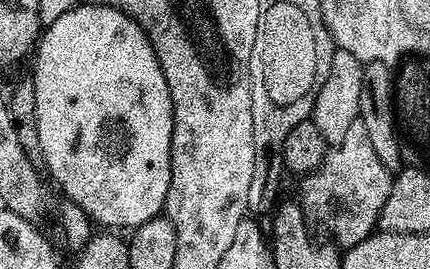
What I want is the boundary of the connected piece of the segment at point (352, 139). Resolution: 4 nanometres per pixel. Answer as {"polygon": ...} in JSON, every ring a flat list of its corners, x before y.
{"polygon":[[355,119,353,125,349,125,349,130,345,133,345,141,334,144,328,150,327,156,323,159,323,164,316,171,309,175,302,176,299,187,298,202,312,220,327,219,327,231,332,235,334,242,340,248,355,247,361,241,365,241,376,230,379,214,389,201,389,189,393,173,377,157,373,144,369,142,369,133,360,119]]}

